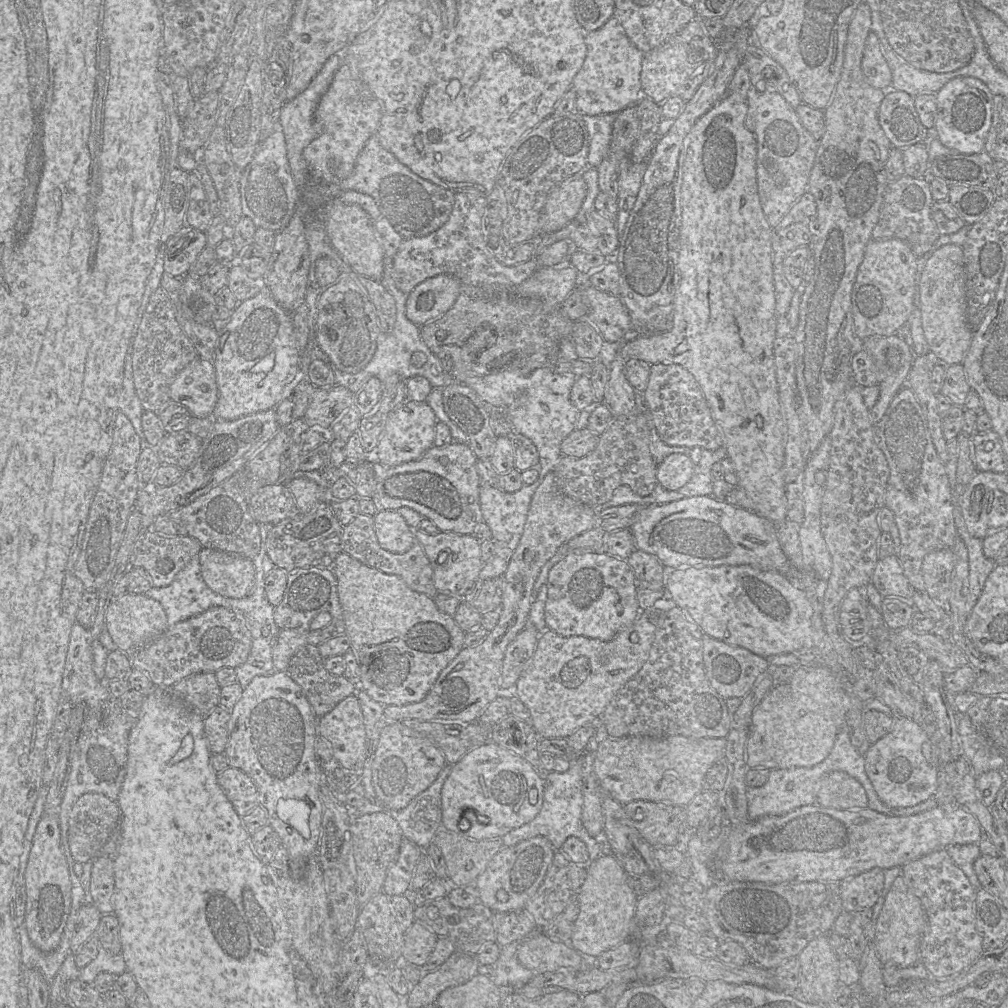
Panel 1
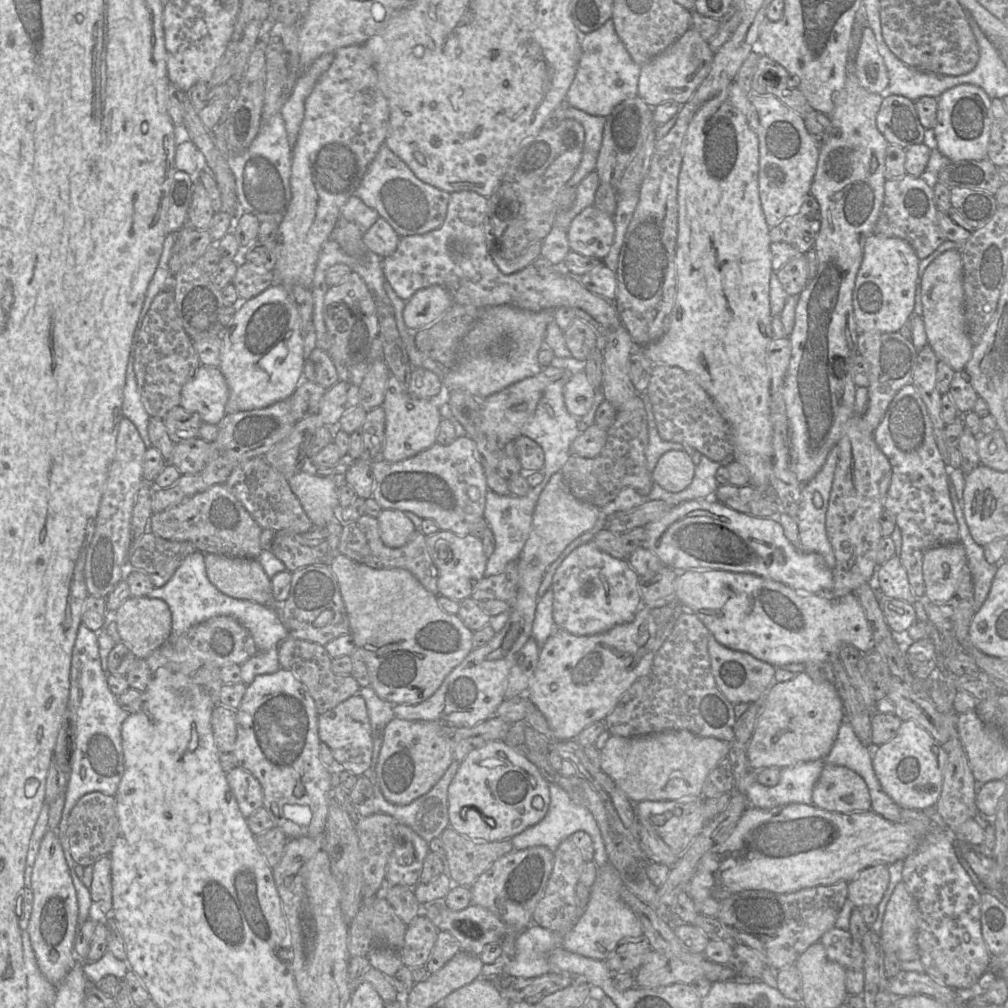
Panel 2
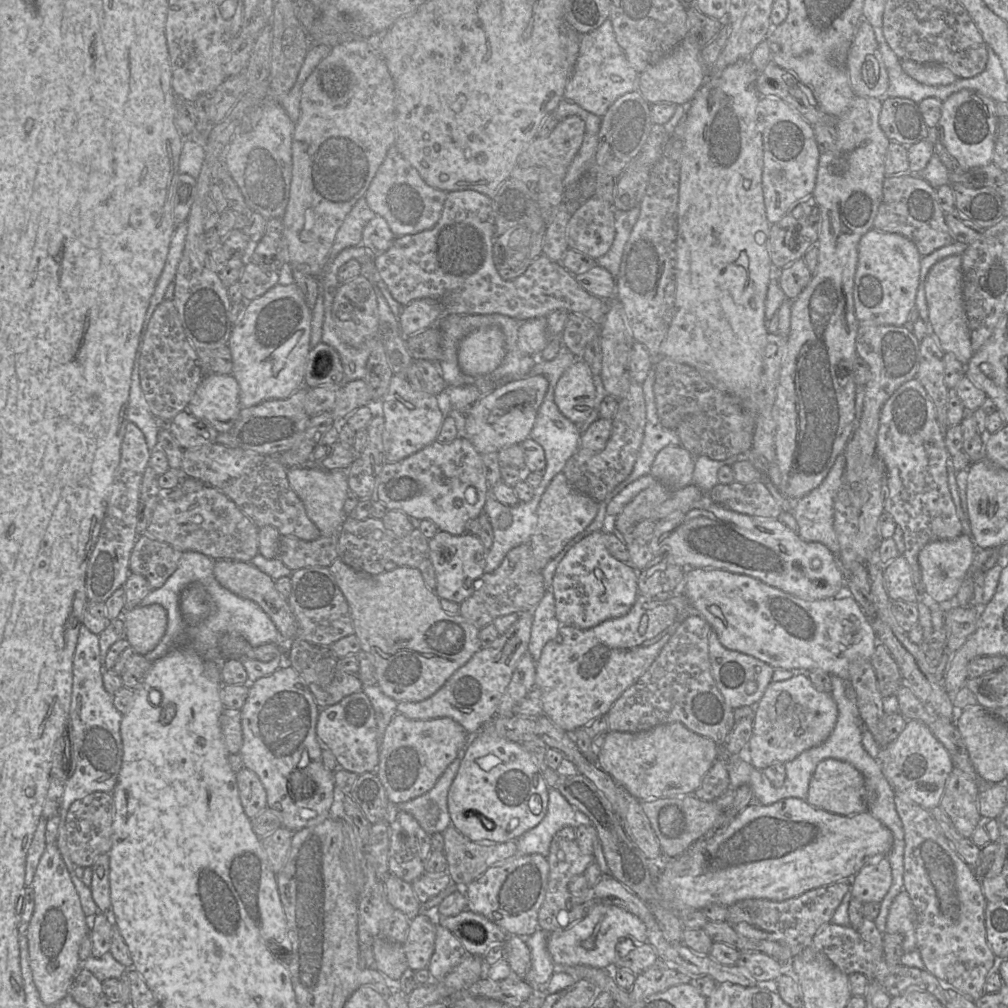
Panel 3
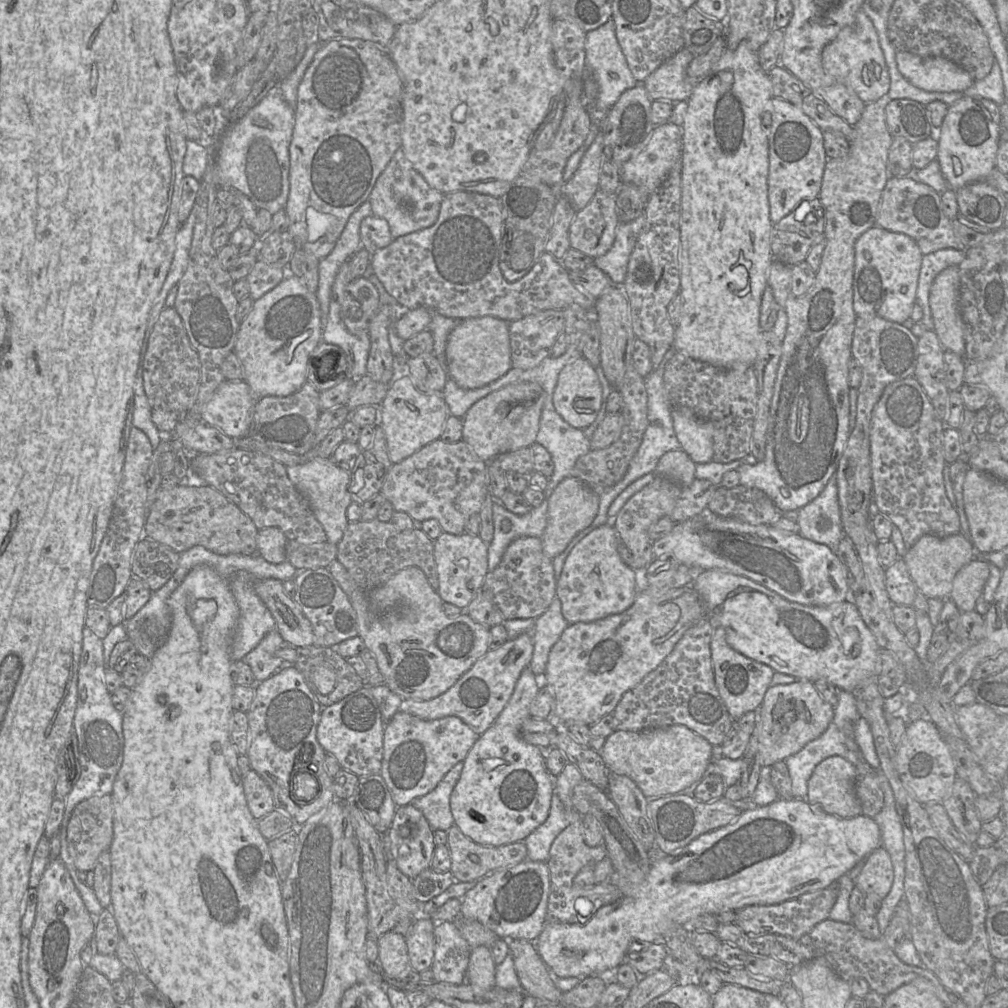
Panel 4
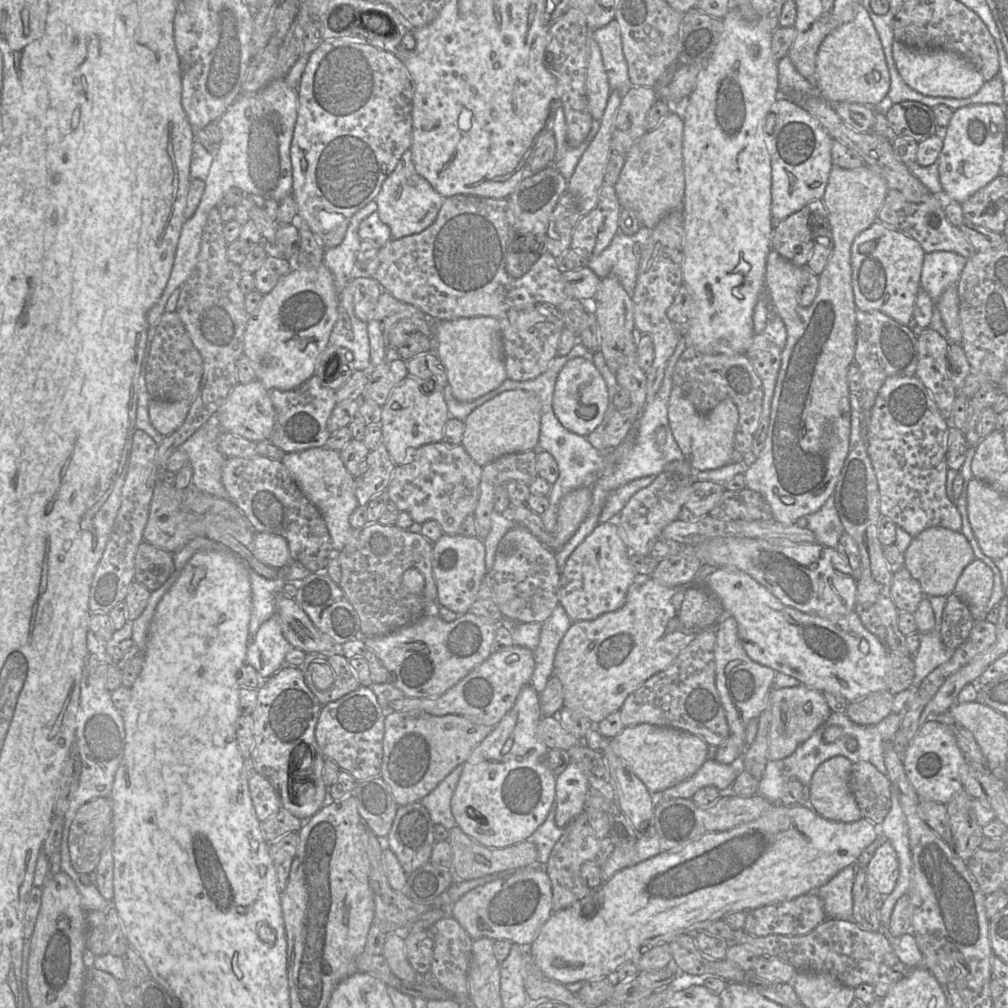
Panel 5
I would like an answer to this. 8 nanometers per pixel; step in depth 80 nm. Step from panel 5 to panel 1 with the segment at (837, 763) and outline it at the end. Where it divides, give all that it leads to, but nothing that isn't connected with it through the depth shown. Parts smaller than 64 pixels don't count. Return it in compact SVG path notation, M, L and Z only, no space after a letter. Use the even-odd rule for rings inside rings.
M834 771L818 783L816 803L836 810L868 808L868 797L861 783L843 771Z

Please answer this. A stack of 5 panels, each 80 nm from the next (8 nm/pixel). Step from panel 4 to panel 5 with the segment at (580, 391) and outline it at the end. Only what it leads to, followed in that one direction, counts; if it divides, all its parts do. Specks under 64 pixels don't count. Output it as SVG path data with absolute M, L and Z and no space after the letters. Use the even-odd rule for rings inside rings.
M575 357L560 370L553 393L553 411L567 430L586 437L601 424L609 403L605 380L591 357Z

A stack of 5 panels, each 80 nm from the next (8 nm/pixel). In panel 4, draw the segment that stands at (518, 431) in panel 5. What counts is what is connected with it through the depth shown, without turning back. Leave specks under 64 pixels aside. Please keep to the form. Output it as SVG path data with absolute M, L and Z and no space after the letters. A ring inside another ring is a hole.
M536 382L512 383L478 400L462 418L462 440L483 462L499 454L530 447L536 442L545 399L543 388Z

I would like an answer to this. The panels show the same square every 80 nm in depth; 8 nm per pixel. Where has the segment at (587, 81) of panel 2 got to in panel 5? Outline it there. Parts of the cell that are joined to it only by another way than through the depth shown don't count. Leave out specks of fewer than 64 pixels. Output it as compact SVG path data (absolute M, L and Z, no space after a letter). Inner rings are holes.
M613 19L606 26L592 31L592 38L597 42L600 48L611 92L617 91L623 97L633 87L633 85L629 79L628 64L623 53L619 23L617 20Z

